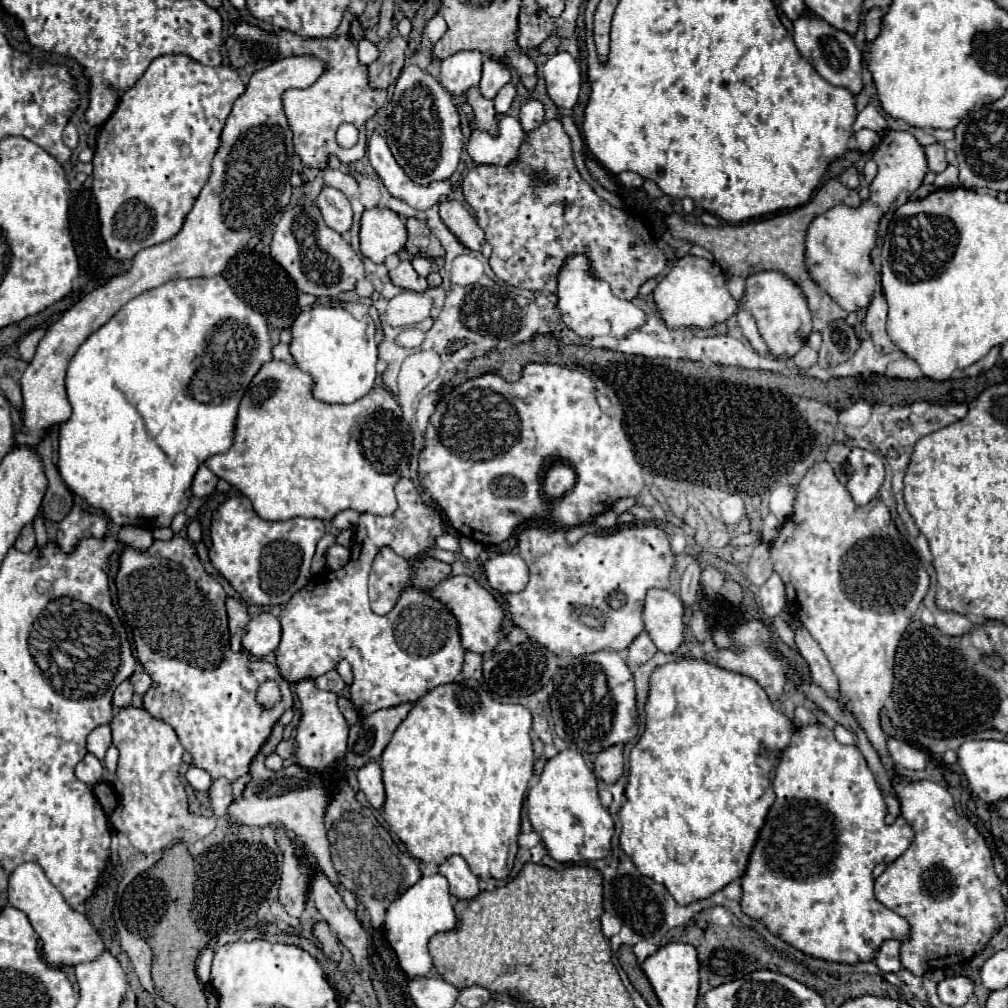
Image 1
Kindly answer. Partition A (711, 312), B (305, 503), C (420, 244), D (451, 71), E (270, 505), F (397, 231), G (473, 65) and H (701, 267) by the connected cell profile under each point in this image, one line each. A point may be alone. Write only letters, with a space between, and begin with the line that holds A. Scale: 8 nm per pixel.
A H
B E
C
D G
F

